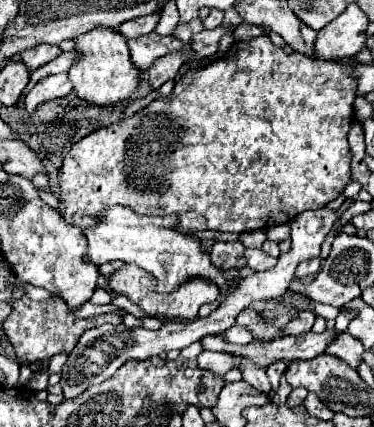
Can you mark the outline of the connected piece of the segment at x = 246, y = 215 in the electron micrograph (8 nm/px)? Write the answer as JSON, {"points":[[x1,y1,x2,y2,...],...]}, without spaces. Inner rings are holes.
{"points":[[264,34,246,42,234,42,230,50,212,62,210,66,204,66,200,70,186,72,174,86,172,94,168,98,158,98,150,102,146,108,138,110,132,118,122,120,118,124,94,130,92,134,84,136,80,142,76,142,70,152,64,156,64,164,60,168,60,188,62,188,62,206,60,212,66,218,66,222,72,222,78,228,92,228,92,216,98,216,106,208,112,208,116,204,130,206,136,214,146,216,166,216,166,214,180,214,180,230,222,230,222,232,252,232,252,230,264,230,274,224,290,222,296,214,304,210,316,210,324,208,330,200,338,198,344,186,352,180,350,178,350,146,348,146,348,130,354,120,354,98,358,90,358,78,352,76,354,72,356,56,324,62,324,60,312,60,302,52,286,52,284,48,272,44,272,40]]}

